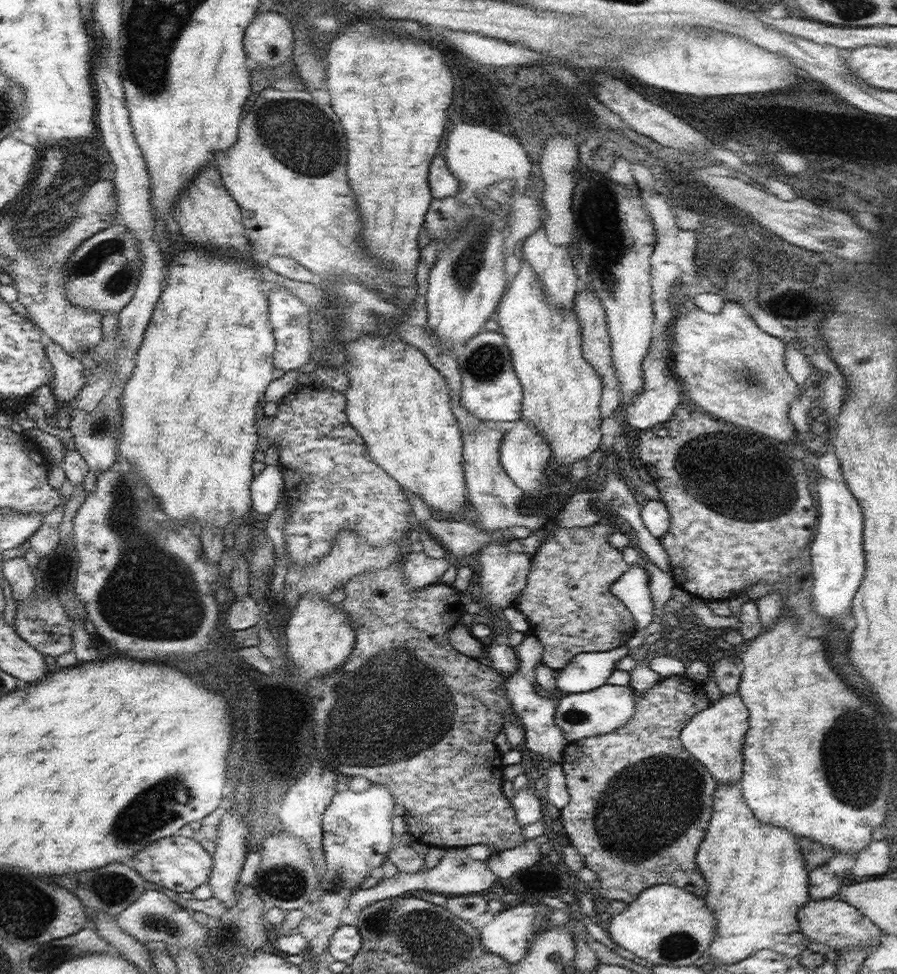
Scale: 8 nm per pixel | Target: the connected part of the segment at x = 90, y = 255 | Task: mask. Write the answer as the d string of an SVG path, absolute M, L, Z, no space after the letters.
M112 225L82 242L64 263L67 274L65 284L66 298L76 306L95 310L100 316L119 314L132 300L139 283L141 254L137 240L131 230L124 225Z

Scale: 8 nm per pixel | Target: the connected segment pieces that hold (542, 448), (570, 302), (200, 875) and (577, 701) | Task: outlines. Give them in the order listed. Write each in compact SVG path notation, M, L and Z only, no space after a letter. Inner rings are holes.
M520 418L509 432L505 432L500 445L500 460L504 470L526 495L540 492L542 486L546 484L545 472L550 456L552 456L552 450L546 439L523 418Z
M540 226L535 233L521 242L519 252L521 257L530 263L533 272L536 273L539 281L543 284L546 302L552 306L573 308L576 297L576 280L579 278L573 265L576 249L570 248L570 246L554 245L548 238L544 226Z
M179 834L150 843L145 850L137 852L124 863L132 866L146 882L164 886L177 893L192 892L200 884L208 882L213 869L212 854L200 845L197 838L186 838Z
M606 683L595 690L577 694L559 694L558 707L555 712L555 723L565 734L565 742L572 743L596 736L608 734L624 726L633 716L637 705L634 704L634 689L627 686L611 686Z

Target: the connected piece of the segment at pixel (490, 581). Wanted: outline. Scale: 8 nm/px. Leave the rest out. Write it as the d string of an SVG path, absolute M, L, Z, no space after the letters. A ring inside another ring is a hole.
M488 544L479 551L481 598L492 602L491 608L514 606L530 573L531 555L514 554L506 545Z

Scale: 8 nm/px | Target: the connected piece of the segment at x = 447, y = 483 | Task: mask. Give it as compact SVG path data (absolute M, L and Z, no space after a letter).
M367 334L368 338L360 338L358 342L354 340L352 344L348 344L346 350L348 352L346 358L348 362L344 365L346 375L350 378L350 385L348 389L344 391L347 398L346 414L350 424L358 431L358 434L364 439L370 456L373 461L385 470L397 483L406 490L414 492L416 496L420 496L428 506L432 506L435 509L442 510L452 516L456 512L462 512L464 502L466 502L466 481L465 470L463 467L463 435L459 429L457 418L454 416L451 407L451 398L449 393L449 386L445 376L439 373L439 370L428 361L427 356L420 352L415 346L402 342L398 336L379 336L379 334Z

